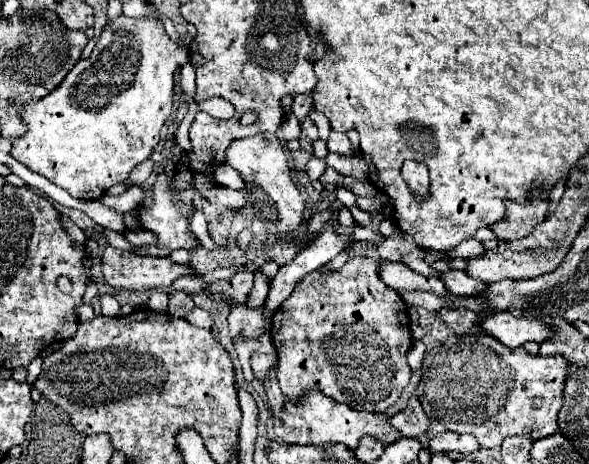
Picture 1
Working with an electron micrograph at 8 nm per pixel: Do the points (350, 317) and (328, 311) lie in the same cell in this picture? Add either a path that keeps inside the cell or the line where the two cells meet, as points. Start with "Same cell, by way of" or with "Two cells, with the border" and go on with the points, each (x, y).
Same cell, by way of (341, 312)

